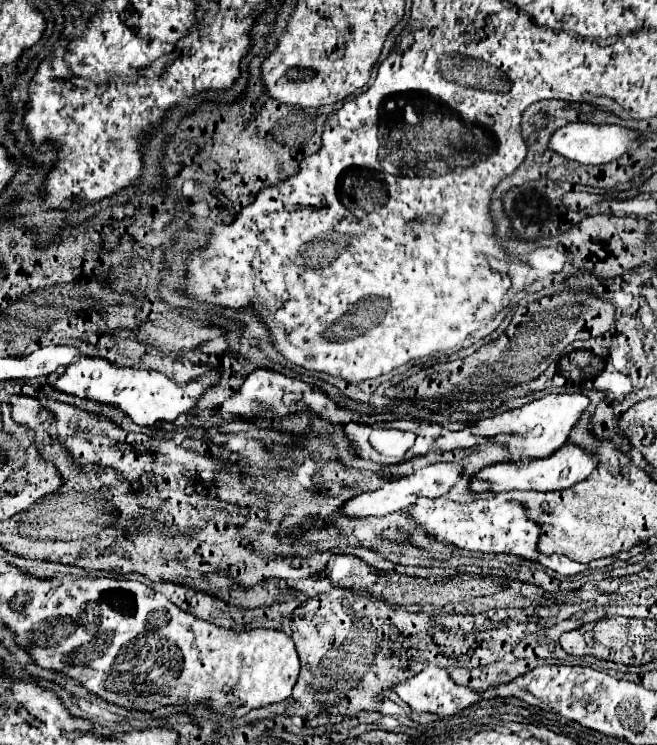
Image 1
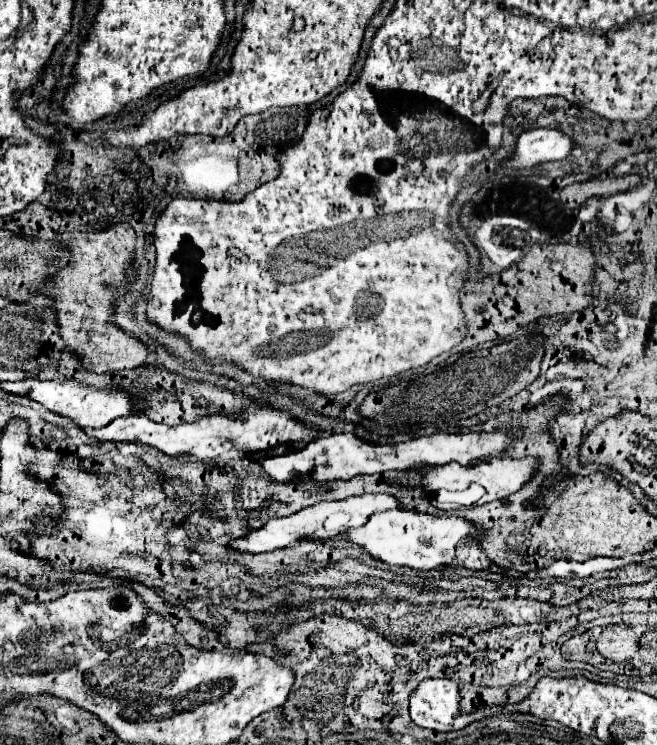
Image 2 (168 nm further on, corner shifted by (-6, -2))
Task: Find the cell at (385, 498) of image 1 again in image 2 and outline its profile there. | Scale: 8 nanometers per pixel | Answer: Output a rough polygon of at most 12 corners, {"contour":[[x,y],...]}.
{"contour":[[388,494],[318,502],[230,542],[270,552],[328,540],[400,502]]}

